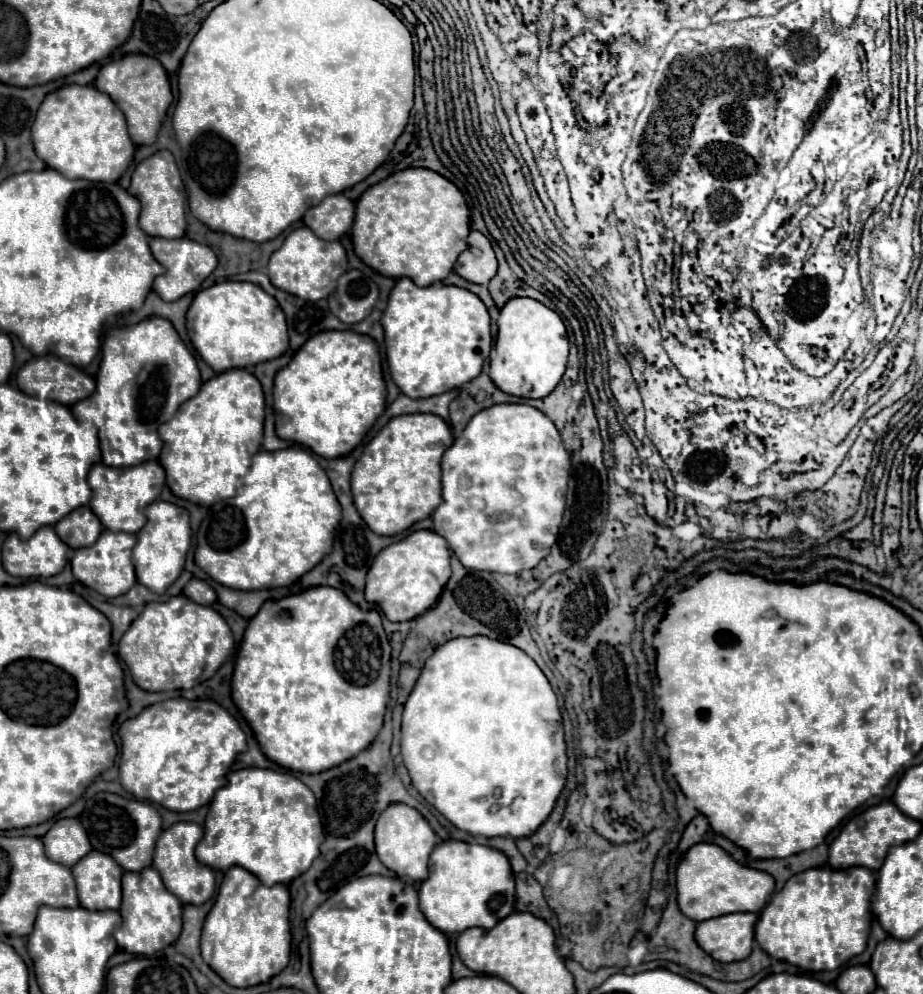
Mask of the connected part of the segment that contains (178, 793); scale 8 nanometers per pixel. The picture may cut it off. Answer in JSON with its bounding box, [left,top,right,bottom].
[118,698,246,812]

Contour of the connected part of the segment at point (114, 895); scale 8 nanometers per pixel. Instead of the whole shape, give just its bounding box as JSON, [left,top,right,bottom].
[72,850,124,910]

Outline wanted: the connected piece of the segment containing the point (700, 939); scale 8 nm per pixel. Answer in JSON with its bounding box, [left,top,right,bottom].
[696,912,756,962]

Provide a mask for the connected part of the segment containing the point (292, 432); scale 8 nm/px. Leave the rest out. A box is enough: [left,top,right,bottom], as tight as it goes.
[274,330,386,458]

